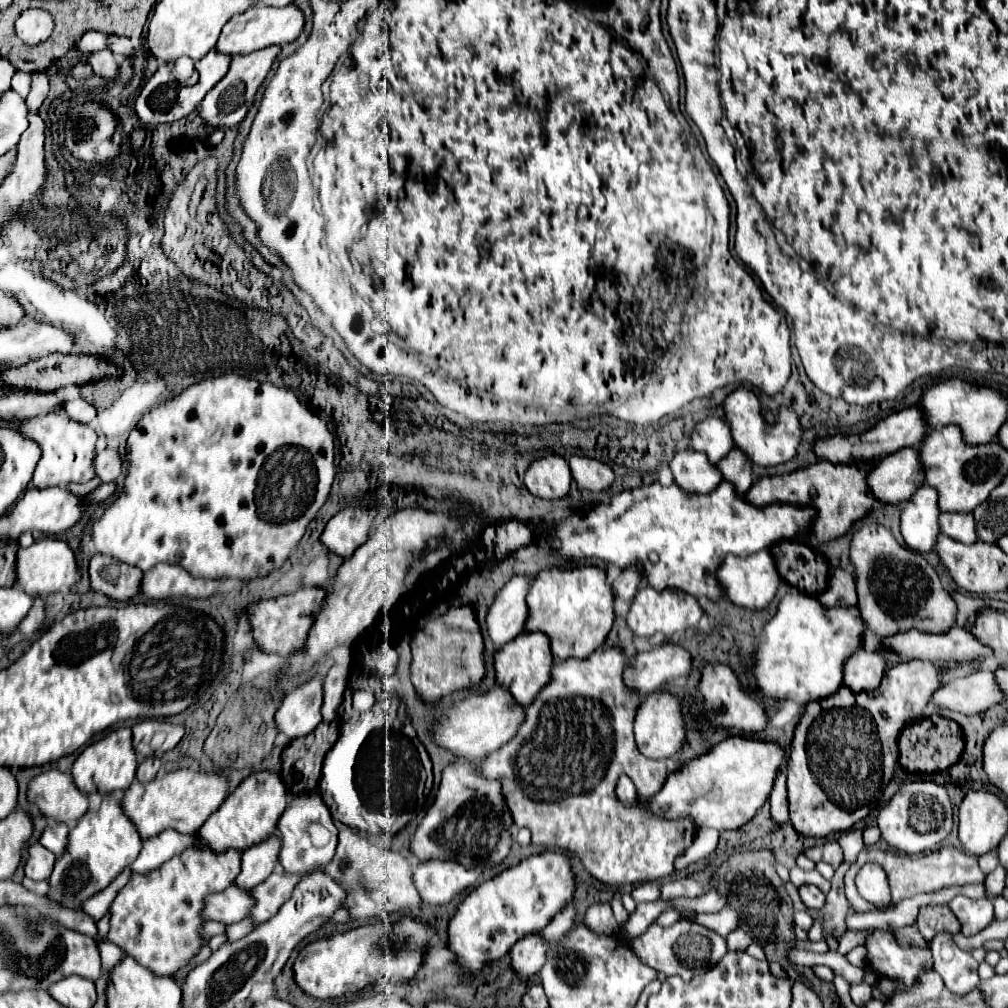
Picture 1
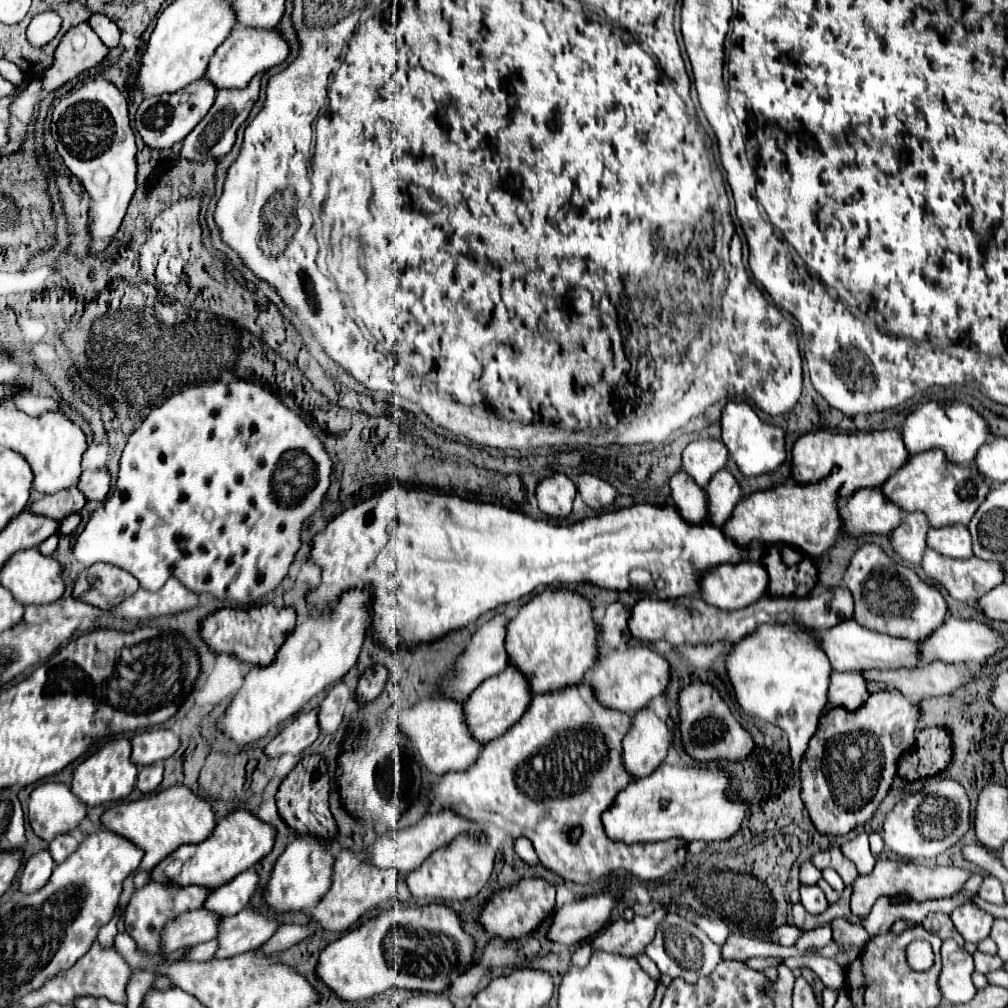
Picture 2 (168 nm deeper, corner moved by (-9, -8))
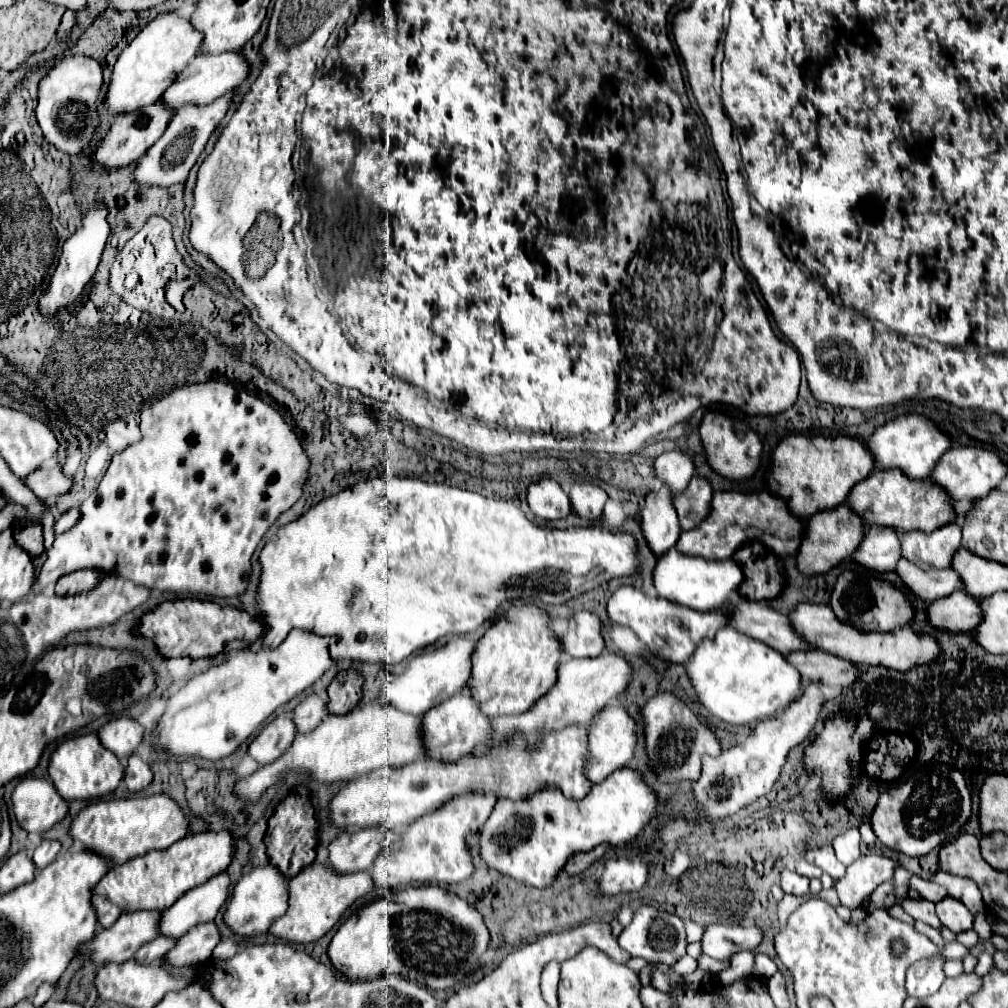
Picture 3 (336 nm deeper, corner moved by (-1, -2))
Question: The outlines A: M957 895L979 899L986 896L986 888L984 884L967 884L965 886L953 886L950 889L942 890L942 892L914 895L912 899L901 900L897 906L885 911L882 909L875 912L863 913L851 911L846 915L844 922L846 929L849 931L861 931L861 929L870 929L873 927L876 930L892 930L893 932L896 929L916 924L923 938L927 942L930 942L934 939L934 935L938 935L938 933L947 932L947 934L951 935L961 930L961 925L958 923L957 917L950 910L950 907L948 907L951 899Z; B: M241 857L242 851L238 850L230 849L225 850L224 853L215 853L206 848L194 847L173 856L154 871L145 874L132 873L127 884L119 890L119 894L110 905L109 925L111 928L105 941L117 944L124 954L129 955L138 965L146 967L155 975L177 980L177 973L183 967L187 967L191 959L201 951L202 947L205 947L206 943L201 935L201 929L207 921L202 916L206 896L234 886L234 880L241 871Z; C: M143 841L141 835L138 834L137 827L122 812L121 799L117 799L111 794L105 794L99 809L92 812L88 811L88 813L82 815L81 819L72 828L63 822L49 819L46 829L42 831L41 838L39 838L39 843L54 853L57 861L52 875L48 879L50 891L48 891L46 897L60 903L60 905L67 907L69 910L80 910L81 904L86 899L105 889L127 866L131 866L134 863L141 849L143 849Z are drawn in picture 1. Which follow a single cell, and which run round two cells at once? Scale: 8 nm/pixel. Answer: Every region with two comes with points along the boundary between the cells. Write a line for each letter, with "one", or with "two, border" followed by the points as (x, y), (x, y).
A: two, border (947, 904), (932, 903), (922, 906), (916, 915), (915, 923)
B: one
C: two, border (70, 828), (67, 846), (61, 856), (57, 858)

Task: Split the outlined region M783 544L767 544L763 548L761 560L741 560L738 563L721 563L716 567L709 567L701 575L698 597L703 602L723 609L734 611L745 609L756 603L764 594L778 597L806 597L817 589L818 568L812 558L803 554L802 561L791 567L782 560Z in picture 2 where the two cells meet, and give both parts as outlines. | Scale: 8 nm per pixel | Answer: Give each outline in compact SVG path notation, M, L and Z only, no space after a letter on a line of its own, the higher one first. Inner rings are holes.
M767 544L761 555L762 565L769 572L767 595L806 597L817 589L818 568L812 558L803 554L802 561L791 567L782 560L783 544Z
M749 558L738 563L721 563L706 569L705 574L701 575L698 597L712 607L734 611L756 603L767 594L767 590L769 590L769 572L761 561Z

